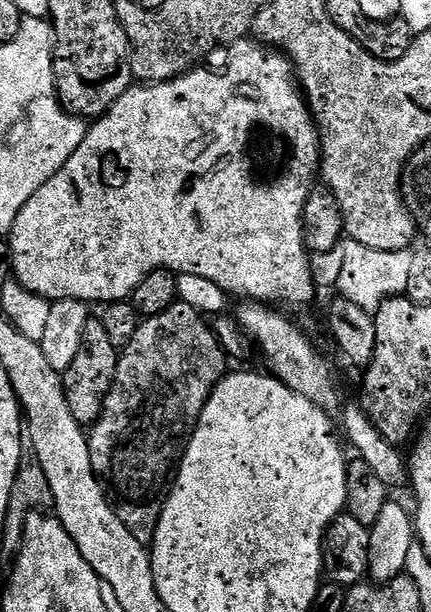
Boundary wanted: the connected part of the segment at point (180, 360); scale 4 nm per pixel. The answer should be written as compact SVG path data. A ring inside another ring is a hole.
M177 302L169 306L169 308L157 316L149 316L141 319L138 330L134 334L134 338L130 338L130 342L119 353L116 362L116 375L111 377L110 384L112 389L107 389L104 398L104 409L101 410L99 418L96 423L91 425L90 431L87 433L88 444L90 450L90 461L93 462L93 470L96 472L97 478L104 486L107 494L114 501L114 507L118 514L118 518L122 519L129 525L129 527L137 534L148 534L156 527L156 518L158 512L157 502L167 500L172 492L172 485L176 478L176 473L180 466L180 461L184 458L184 452L188 448L188 442L192 439L196 423L200 420L202 410L206 406L209 396L216 388L216 385L229 375L230 367L228 368L228 356L226 353L225 345L220 343L220 339L216 337L213 325L207 324L204 321L204 316L192 304L183 304Z

